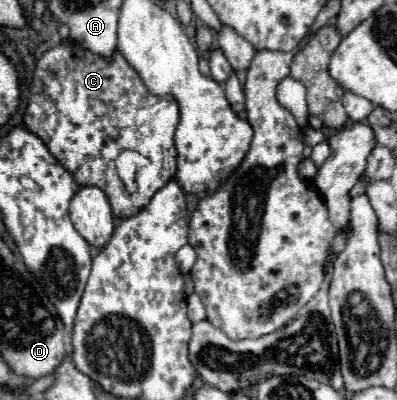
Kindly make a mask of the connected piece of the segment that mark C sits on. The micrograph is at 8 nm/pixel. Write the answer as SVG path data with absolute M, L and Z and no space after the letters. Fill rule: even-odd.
M62 41L40 57L30 93L24 125L46 143L50 153L68 169L76 183L100 187L116 217L126 219L136 215L150 203L152 195L174 177L178 157L174 147L178 103L172 95L166 95L164 99L168 105L158 105L162 99L146 89L140 75L128 65L120 51L110 59L104 59L78 47L74 41ZM142 111L150 111L146 123L140 121ZM126 149L138 151L152 163L150 183L142 183L134 195L124 189L114 165L118 155Z

